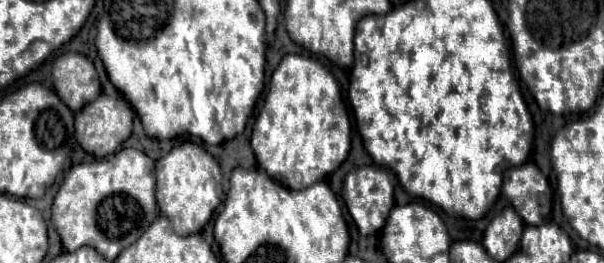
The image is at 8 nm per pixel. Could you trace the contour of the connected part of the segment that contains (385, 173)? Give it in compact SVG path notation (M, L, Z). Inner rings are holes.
M360 167L348 173L344 179L342 197L362 235L372 235L380 231L388 219L390 209L394 207L394 181L390 175L392 173L384 167Z

